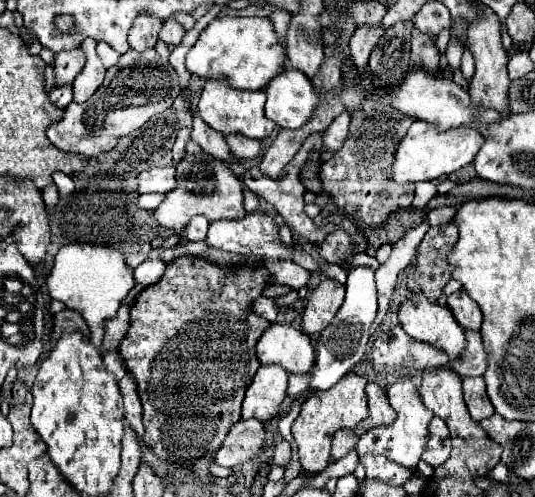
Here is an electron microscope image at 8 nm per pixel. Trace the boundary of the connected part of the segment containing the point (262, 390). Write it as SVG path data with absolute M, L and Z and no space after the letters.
M262 365L252 385L246 391L242 403L242 419L260 419L262 423L274 419L280 411L280 405L286 399L288 375L278 365Z

